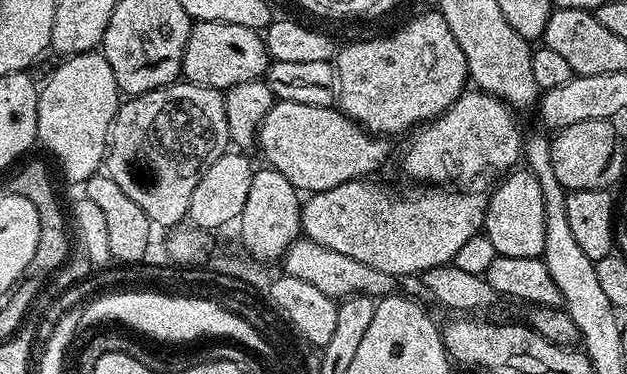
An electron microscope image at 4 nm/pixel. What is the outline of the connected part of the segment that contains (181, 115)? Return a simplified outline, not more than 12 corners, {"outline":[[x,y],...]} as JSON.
{"outline":[[178,80],[126,97],[107,146],[157,170],[131,200],[186,221],[228,136],[224,93]]}

